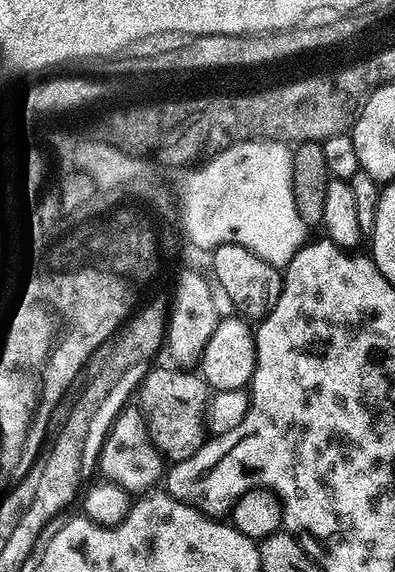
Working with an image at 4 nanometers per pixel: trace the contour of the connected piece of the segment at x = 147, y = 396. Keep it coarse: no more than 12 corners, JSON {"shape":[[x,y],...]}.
{"shape":[[183,367],[145,371],[138,388],[165,461],[203,446],[210,389]]}

